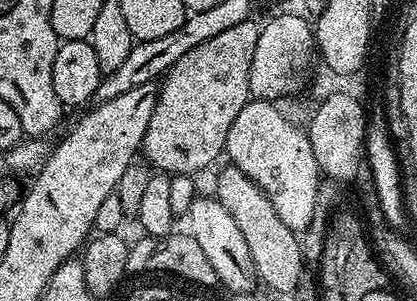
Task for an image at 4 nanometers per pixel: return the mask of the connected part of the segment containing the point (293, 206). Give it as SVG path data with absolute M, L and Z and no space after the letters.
M247 101L229 128L225 154L230 165L245 172L248 180L265 192L277 208L277 216L305 216L317 204L321 171L306 129L294 126L278 108L274 101Z

